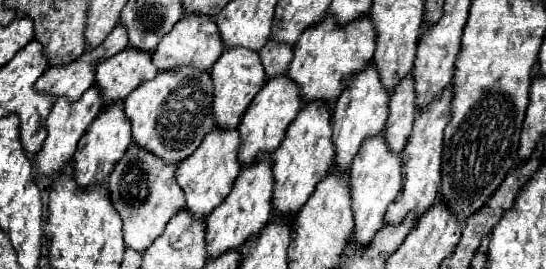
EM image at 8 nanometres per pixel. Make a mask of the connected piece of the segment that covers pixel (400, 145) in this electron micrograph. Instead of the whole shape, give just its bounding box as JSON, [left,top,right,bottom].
[386,75,418,151]

